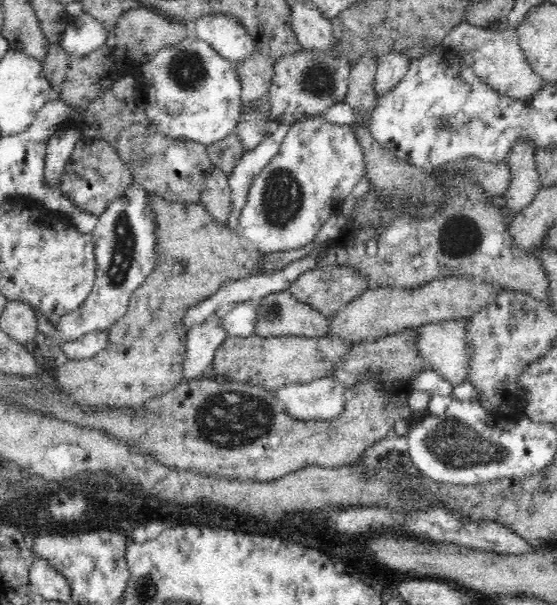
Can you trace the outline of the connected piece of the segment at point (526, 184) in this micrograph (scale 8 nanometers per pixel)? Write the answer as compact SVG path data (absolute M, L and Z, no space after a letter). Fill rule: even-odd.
M528 140L519 142L507 162L510 166L510 185L503 195L506 200L506 214L520 213L535 199L541 188L535 160L536 150Z

